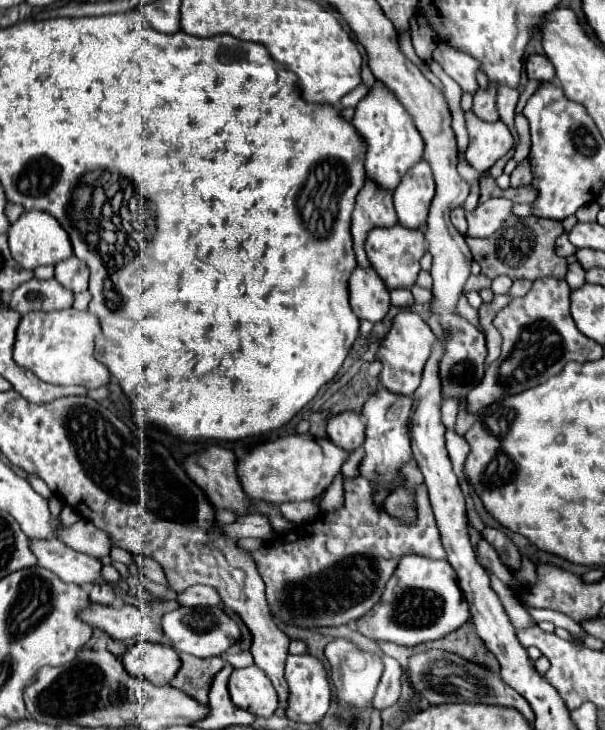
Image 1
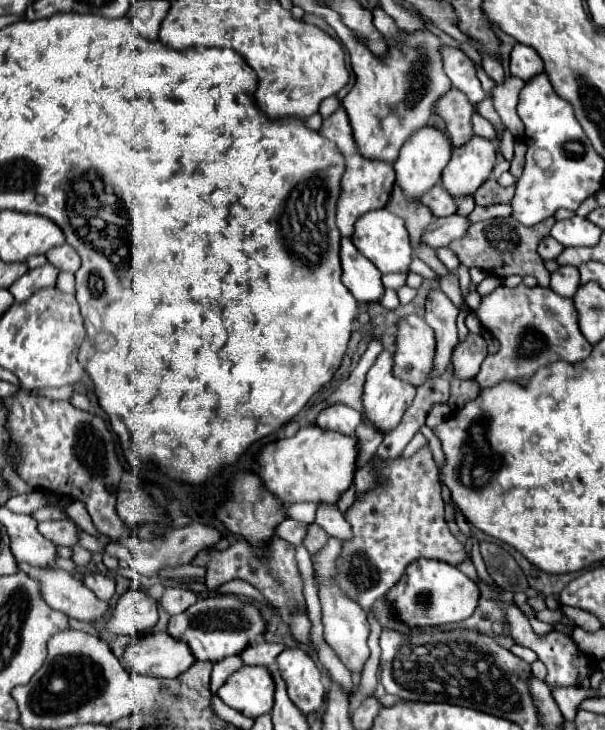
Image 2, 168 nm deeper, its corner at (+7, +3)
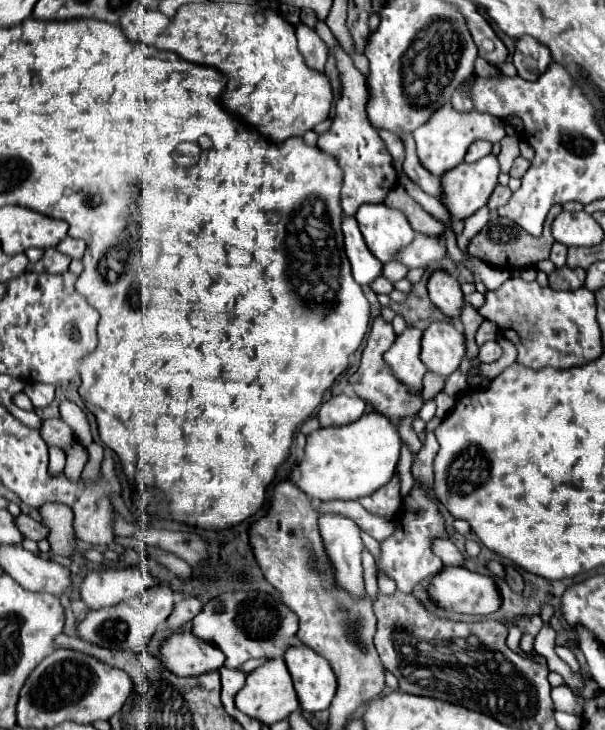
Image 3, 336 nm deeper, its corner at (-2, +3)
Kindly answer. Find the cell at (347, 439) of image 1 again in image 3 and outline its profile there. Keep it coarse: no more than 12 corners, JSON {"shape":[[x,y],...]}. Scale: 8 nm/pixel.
{"shape":[[336,395],[320,411],[320,427],[346,425],[366,413],[364,399]]}

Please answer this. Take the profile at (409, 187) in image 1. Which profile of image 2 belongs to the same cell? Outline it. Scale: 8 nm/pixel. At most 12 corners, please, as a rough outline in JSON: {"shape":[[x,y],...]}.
{"shape":[[427,123],[401,147],[397,185],[419,199],[441,181],[451,141]]}

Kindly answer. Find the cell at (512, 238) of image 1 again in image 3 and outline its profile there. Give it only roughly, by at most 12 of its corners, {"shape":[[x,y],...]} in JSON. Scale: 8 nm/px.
{"shape":[[550,211],[532,237],[494,217],[470,239],[468,253],[498,269],[536,267],[554,243]]}

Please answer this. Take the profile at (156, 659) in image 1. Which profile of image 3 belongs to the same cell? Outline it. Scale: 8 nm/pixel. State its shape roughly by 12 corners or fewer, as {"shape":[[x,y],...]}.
{"shape":[[174,633],[158,659],[178,677],[224,665],[224,655],[192,633]]}

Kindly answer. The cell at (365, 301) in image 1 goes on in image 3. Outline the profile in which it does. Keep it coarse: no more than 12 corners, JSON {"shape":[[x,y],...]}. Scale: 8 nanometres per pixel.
{"shape":[[344,217],[344,249],[358,285],[384,265],[368,251],[354,217]]}

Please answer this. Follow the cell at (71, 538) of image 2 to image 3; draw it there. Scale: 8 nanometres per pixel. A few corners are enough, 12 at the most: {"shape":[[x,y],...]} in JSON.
{"shape":[[20,515],[18,527],[28,539],[46,539],[48,525],[34,521],[28,515]]}

